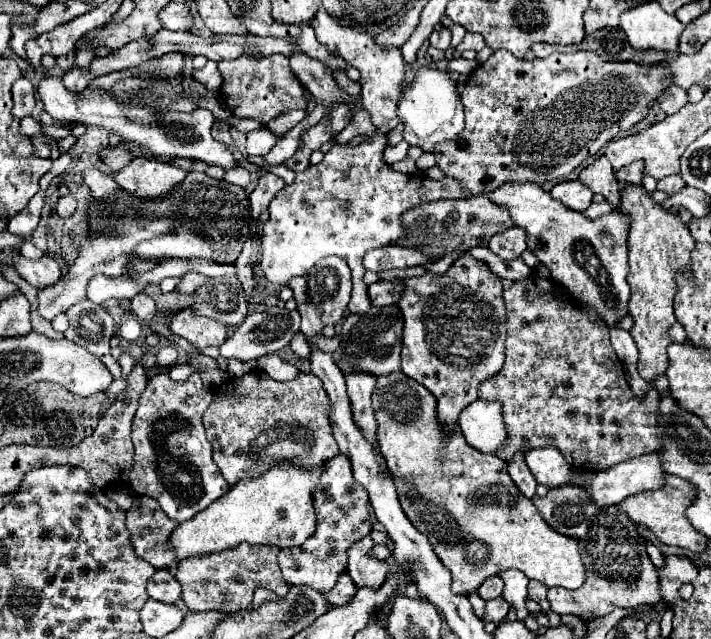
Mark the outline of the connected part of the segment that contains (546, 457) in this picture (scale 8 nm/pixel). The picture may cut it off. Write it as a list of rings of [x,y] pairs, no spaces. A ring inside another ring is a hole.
[[[533,448],[525,452],[525,462],[539,484],[545,484],[547,488],[559,488],[563,484],[569,484],[569,474],[573,466],[567,464],[557,448]]]

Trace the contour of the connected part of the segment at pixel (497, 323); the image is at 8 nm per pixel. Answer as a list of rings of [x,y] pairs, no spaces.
[[[461,254],[455,258],[445,274],[425,272],[415,278],[397,278],[405,288],[399,298],[399,308],[403,314],[403,350],[401,350],[401,370],[423,384],[437,400],[437,422],[451,434],[459,426],[461,410],[475,402],[479,384],[487,378],[497,376],[505,362],[505,300],[501,296],[503,284],[499,276],[489,272],[483,260],[471,254]]]

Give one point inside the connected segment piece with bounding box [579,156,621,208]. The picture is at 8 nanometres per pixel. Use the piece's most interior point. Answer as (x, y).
(599, 176)

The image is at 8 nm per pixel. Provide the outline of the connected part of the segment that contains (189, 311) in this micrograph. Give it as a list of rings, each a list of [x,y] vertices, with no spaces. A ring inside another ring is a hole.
[[[191,306],[169,314],[167,326],[173,334],[183,336],[195,348],[221,346],[229,336],[229,326],[217,324],[217,320],[209,320],[205,316],[197,316]]]

